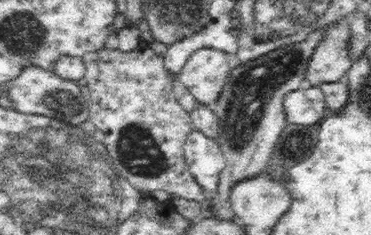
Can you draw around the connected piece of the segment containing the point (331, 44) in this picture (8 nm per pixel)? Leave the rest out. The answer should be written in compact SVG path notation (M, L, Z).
M349 17L326 26L324 39L316 45L306 72L306 86L334 83L342 79L353 64L349 50Z

